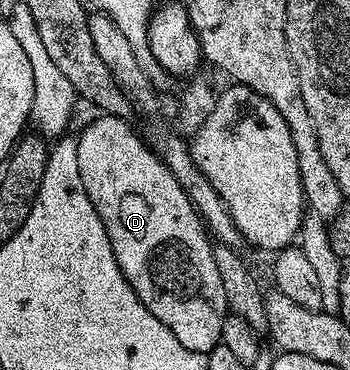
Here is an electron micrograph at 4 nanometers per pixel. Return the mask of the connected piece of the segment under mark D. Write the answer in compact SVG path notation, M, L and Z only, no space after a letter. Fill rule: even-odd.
M99 114L96 117L96 120L83 133L78 133L77 170L81 174L81 182L85 182L85 194L89 194L89 202L93 202L93 206L105 226L105 234L109 234L109 242L113 246L113 254L117 258L117 266L121 266L121 274L125 274L129 286L133 286L139 301L151 311L153 318L160 320L174 334L177 342L181 342L181 346L185 346L194 352L209 353L221 343L221 326L229 314L229 309L225 298L225 286L221 286L221 274L217 274L215 248L209 239L208 233L205 231L203 217L195 211L185 194L185 190L181 190L177 178L173 178L170 170L164 166L162 160L148 145L148 149L143 145L142 138L127 125L128 121L126 119L106 114Z

